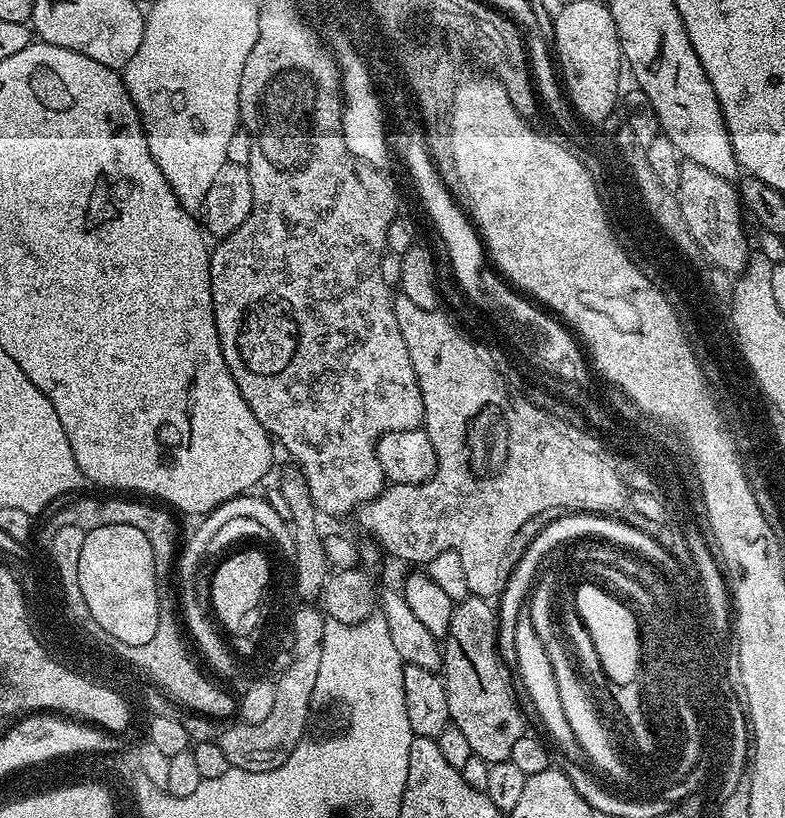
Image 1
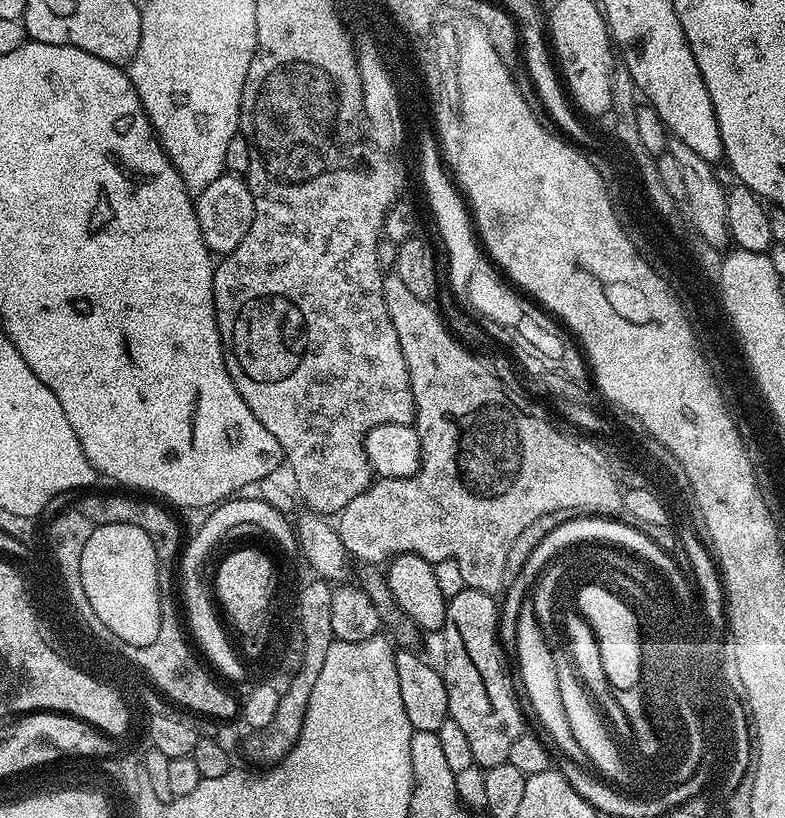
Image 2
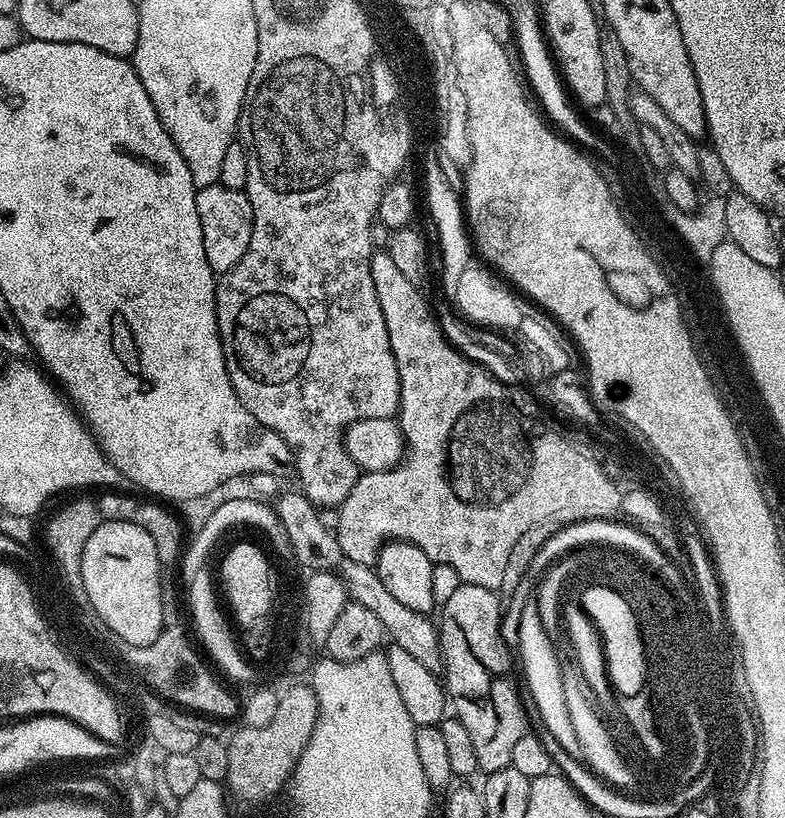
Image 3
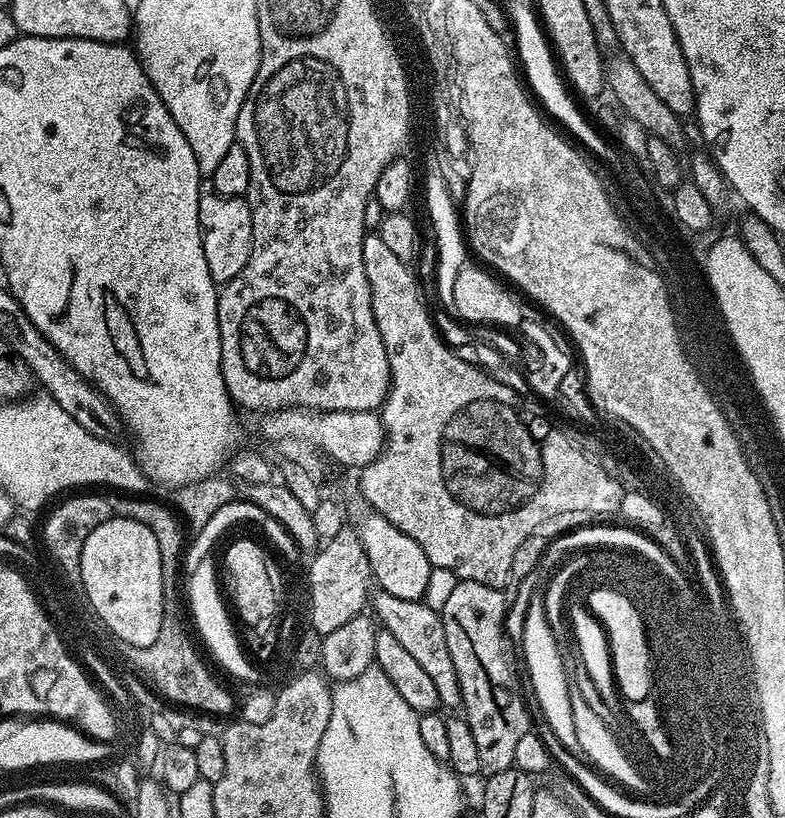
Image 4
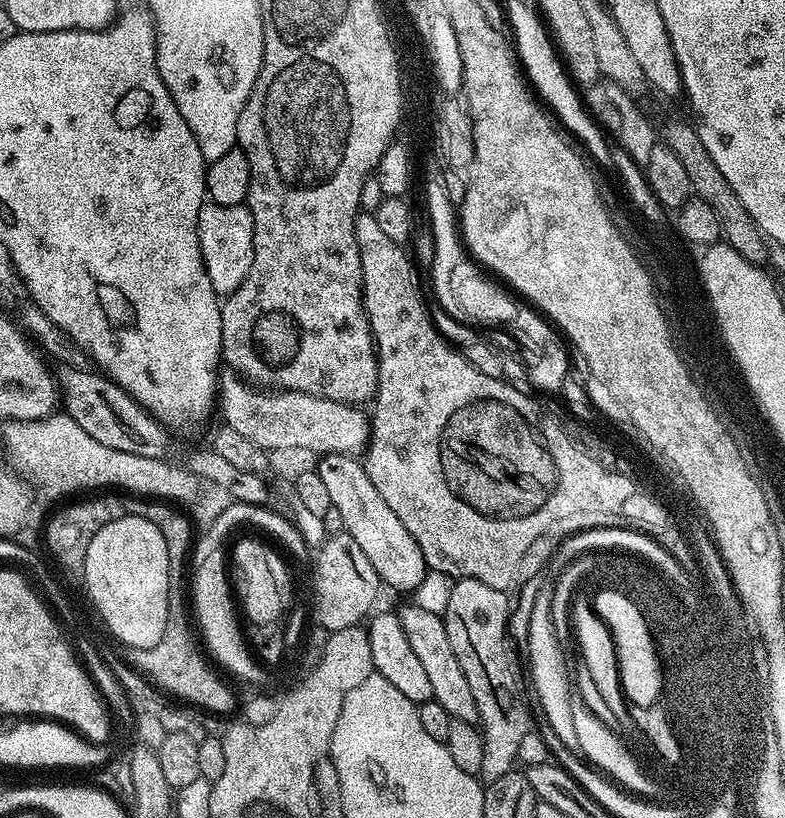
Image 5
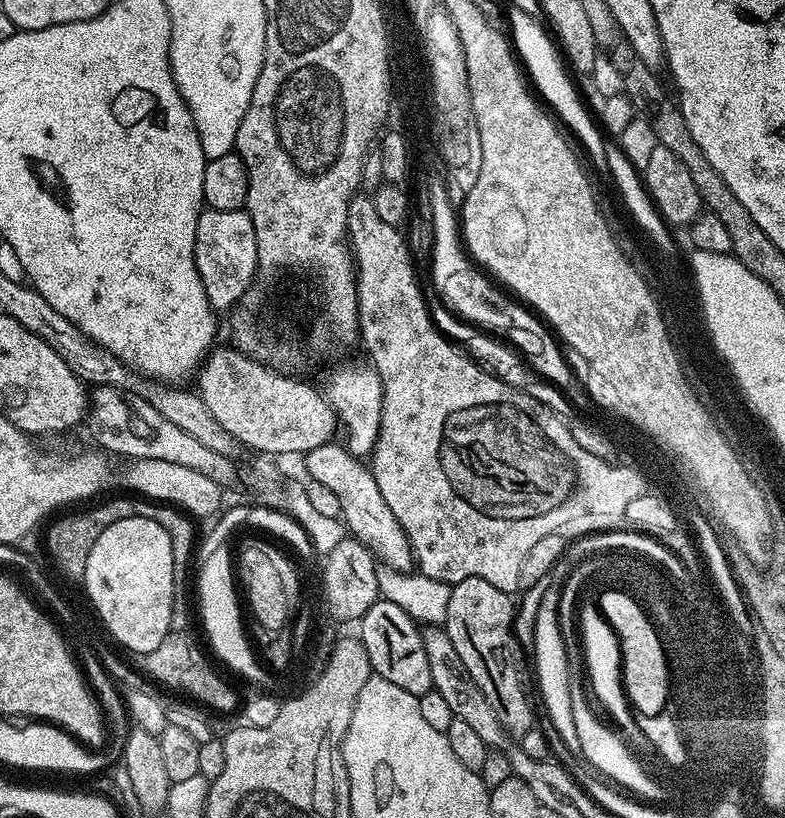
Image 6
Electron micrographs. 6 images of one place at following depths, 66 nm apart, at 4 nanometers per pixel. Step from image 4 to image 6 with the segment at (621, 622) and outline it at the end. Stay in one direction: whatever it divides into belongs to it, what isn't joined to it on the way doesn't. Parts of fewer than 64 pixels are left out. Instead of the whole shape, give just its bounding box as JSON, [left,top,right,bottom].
[598,591,670,710]

